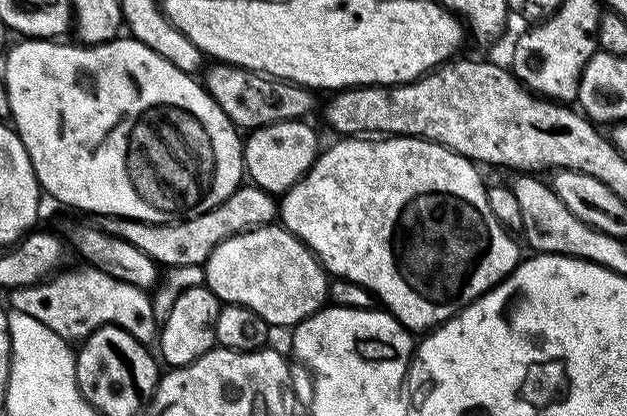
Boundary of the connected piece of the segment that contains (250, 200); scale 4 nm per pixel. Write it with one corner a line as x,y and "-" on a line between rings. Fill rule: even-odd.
244,184
234,190
216,208
198,214
194,218
183,219
178,223
147,223
132,221
130,218
108,216
103,219
102,227
110,234
120,236
121,239
128,240
130,244
135,244
159,265
171,268
203,265
216,244
232,235
241,234
246,229
269,225
277,214
278,204
273,195
253,184

